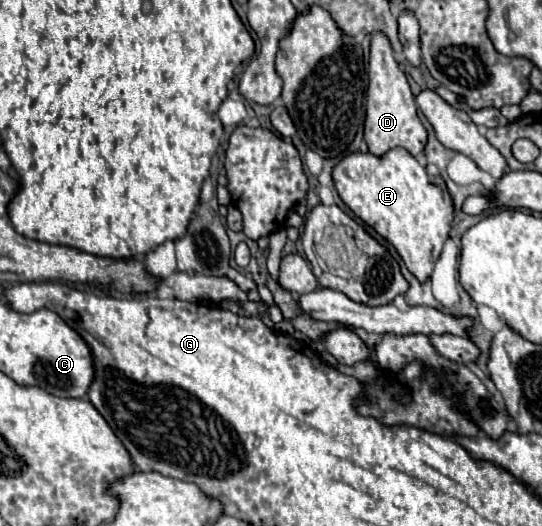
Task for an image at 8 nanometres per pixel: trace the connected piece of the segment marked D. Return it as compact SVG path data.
M373 32L371 36L371 58L367 76L369 76L369 88L367 88L367 112L365 112L365 142L369 146L369 152L381 156L391 148L401 146L409 150L413 156L421 154L427 142L427 130L423 128L417 116L415 96L411 92L407 76L401 70L399 62L395 60L389 38L383 32Z

